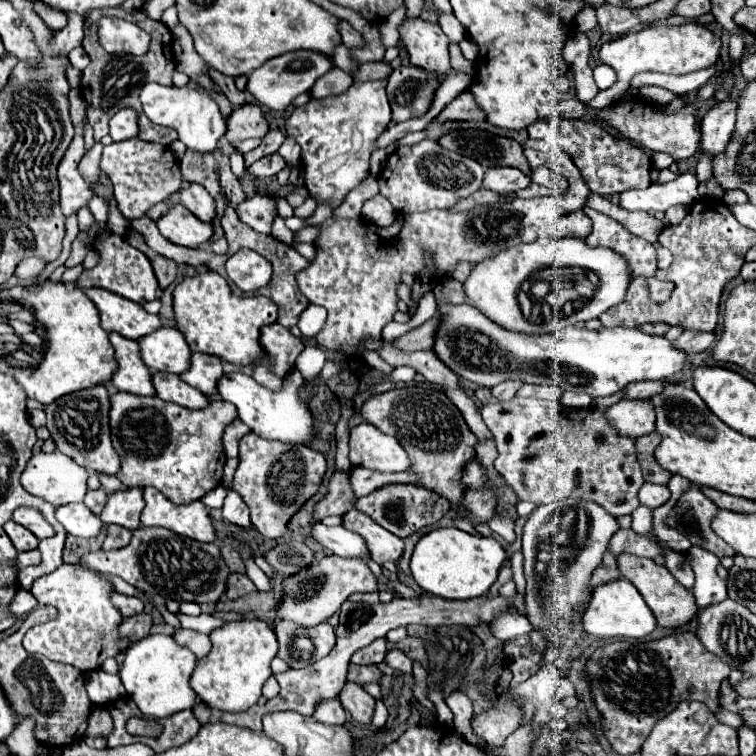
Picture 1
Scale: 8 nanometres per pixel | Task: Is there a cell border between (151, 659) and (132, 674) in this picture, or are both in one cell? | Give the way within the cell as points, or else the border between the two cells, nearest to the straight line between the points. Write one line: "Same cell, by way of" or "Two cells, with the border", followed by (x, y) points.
Same cell, by way of (141, 668)

